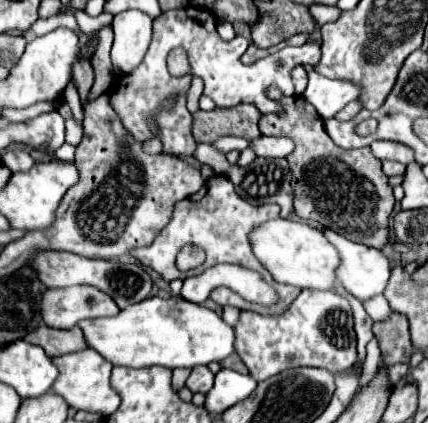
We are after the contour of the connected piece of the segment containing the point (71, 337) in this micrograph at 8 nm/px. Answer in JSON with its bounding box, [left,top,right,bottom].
[25,324,89,358]

